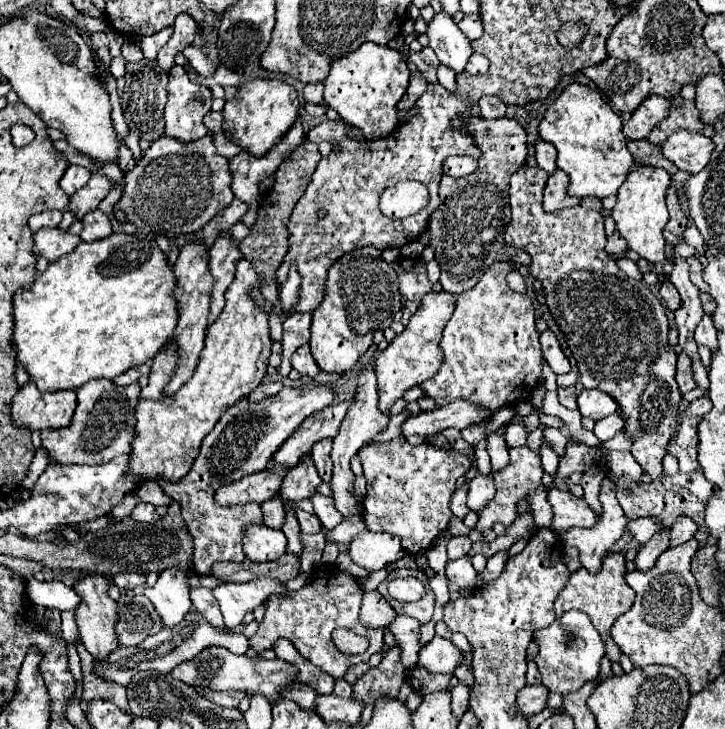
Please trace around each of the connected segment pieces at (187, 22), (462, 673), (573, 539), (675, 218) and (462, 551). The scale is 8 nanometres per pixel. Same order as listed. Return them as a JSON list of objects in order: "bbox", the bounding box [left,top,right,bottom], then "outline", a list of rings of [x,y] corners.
[{"bbox":[158,14,198,68],"outline":[[[178,14],[176,22],[174,22],[174,34],[172,38],[166,42],[166,46],[158,52],[158,64],[162,64],[162,68],[172,68],[174,66],[174,56],[178,52],[182,52],[188,44],[194,42],[198,32],[198,24],[190,14]]]},{"bbox":[456,662,474,688],"outline":[[[462,662],[458,668],[456,668],[456,678],[460,680],[460,682],[464,682],[464,684],[468,684],[470,688],[472,688],[472,684],[474,684],[474,678],[472,678],[472,670],[470,670],[470,666],[468,666],[468,662]]]},{"bbox":[560,478,630,572],"outline":[[[604,478],[600,490],[600,502],[604,514],[596,526],[573,527],[560,536],[563,547],[575,547],[580,550],[580,562],[590,572],[598,572],[602,558],[628,530],[628,522],[630,522],[630,518],[624,514],[622,506],[616,500],[614,480]]]},{"bbox":[664,186,688,246],"outline":[[[670,186],[668,194],[666,194],[666,204],[668,204],[668,212],[670,212],[670,222],[664,228],[664,238],[670,246],[676,246],[678,240],[682,238],[686,226],[688,226],[688,218],[684,216],[684,212],[680,210],[678,204],[678,196],[676,196],[676,188]]]},{"bbox":[448,536,472,560],"outline":[[[454,536],[448,542],[448,560],[456,560],[468,554],[468,550],[472,548],[472,542],[468,536]]]}]

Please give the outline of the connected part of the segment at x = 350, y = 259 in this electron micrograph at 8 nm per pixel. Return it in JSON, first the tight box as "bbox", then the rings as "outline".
{"bbox":[310,246,400,374],"outline":[[[362,246],[338,258],[328,270],[326,296],[312,312],[310,348],[316,364],[326,372],[338,374],[352,370],[360,356],[370,348],[374,332],[388,328],[394,314],[400,312],[400,298],[398,272],[394,262],[382,258],[382,250]]]}

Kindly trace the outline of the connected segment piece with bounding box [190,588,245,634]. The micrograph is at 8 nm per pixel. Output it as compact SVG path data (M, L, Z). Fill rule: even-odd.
M194 588L194 590L190 590L190 596L192 596L192 606L194 606L202 616L206 616L208 620L212 620L212 624L214 624L215 628L232 634L241 633L245 628L245 625L240 625L232 629L228 629L224 626L222 614L220 614L220 608L218 608L218 602L214 600L210 588Z

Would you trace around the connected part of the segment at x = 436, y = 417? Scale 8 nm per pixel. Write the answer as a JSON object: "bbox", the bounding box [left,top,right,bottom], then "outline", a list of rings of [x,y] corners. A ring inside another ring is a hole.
{"bbox":[402,400,488,438],"outline":[[[456,400],[454,404],[448,404],[444,408],[436,408],[434,412],[420,412],[416,416],[410,416],[404,424],[402,424],[402,436],[414,436],[414,434],[420,434],[424,438],[432,436],[432,434],[438,434],[446,428],[466,428],[466,426],[472,426],[486,420],[488,412],[470,404],[470,402],[464,402],[464,400]]]}

